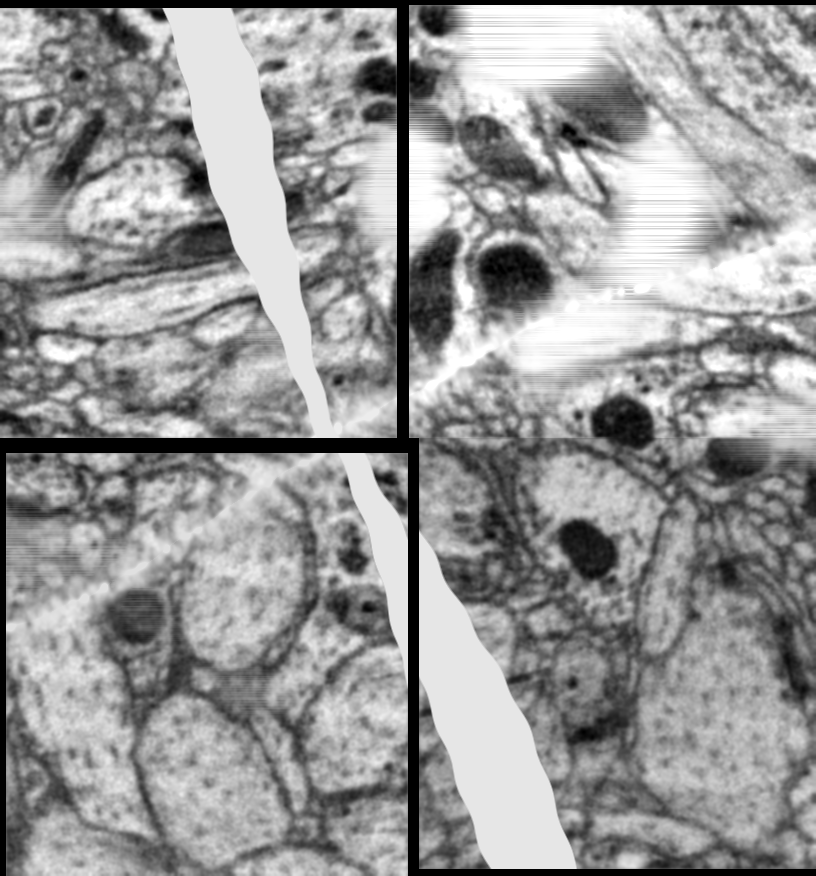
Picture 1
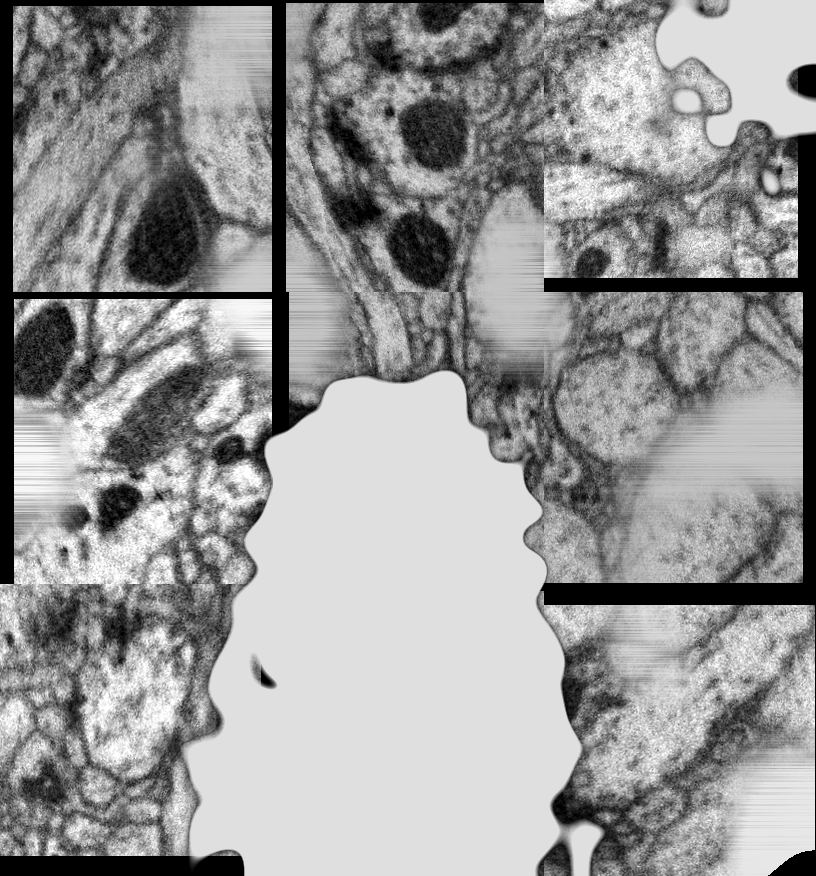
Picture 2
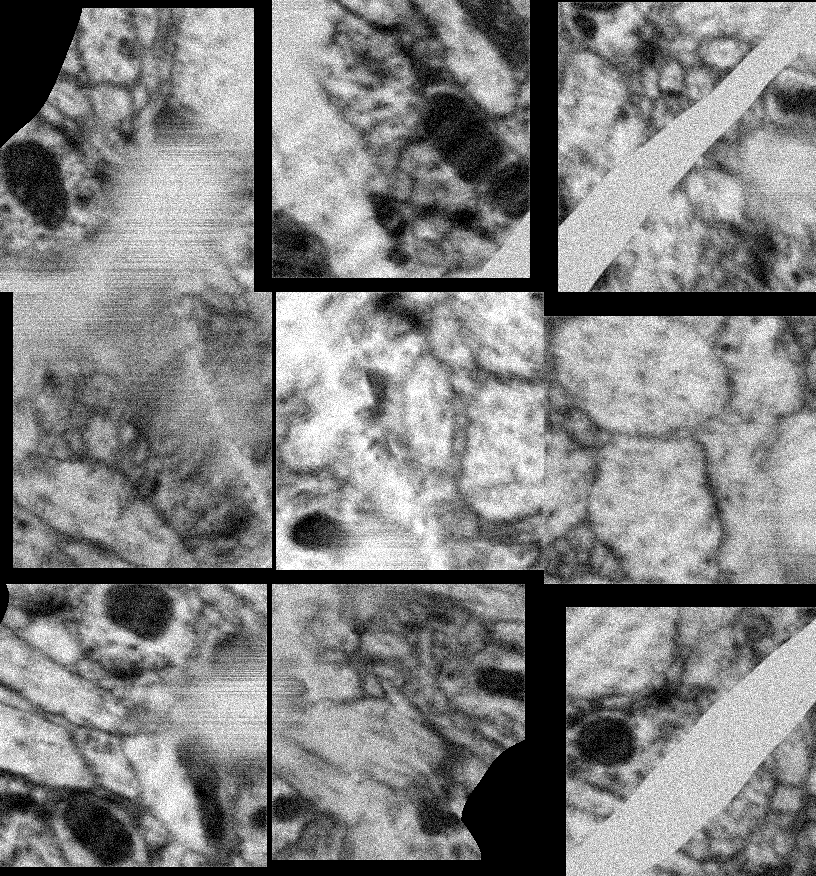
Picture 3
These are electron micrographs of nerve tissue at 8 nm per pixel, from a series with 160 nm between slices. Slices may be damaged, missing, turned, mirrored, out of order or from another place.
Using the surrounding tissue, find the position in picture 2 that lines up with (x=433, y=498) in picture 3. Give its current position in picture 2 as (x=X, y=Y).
(x=552, y=372)

